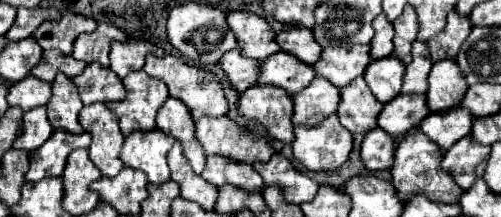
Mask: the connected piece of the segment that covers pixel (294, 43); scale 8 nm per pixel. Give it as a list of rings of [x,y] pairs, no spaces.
[[[302,26],[284,28],[276,40],[284,52],[294,54],[296,58],[300,58],[306,64],[318,62],[318,58],[322,54],[322,46],[314,40],[314,34],[310,28],[302,28]]]

